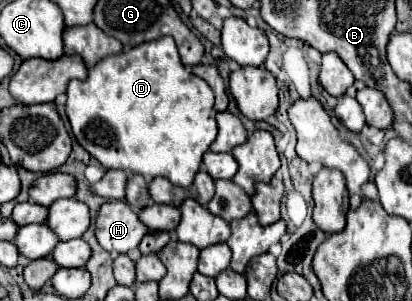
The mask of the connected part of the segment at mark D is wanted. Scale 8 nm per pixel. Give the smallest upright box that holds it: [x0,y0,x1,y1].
[66,36,216,188]

